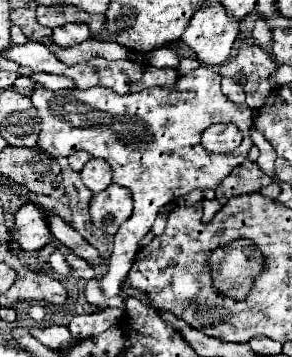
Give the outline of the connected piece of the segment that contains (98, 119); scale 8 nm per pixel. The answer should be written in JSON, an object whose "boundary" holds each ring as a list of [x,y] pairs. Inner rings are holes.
{"boundary":[[[197,67],[191,73],[179,77],[177,81],[177,91],[161,91],[161,87],[149,89],[149,91],[139,91],[131,95],[117,95],[109,89],[103,87],[91,87],[85,91],[77,89],[43,89],[37,87],[33,91],[33,105],[39,113],[39,139],[37,147],[51,157],[69,157],[73,151],[85,149],[93,157],[105,159],[111,169],[113,169],[113,183],[123,185],[131,191],[133,195],[133,215],[119,227],[115,241],[113,241],[113,253],[109,257],[109,271],[105,277],[99,279],[99,287],[105,297],[119,295],[121,291],[121,281],[129,273],[131,261],[135,259],[135,253],[141,247],[143,235],[151,229],[155,215],[159,209],[183,195],[187,195],[193,189],[217,189],[221,179],[229,175],[233,167],[245,161],[247,151],[251,149],[253,141],[249,139],[249,125],[251,125],[251,109],[247,105],[237,105],[229,101],[223,91],[221,91],[221,77],[211,69],[211,67]],[[213,123],[235,123],[241,133],[243,133],[243,143],[227,155],[209,155],[201,147],[201,133],[213,125]]]}

